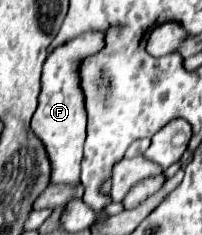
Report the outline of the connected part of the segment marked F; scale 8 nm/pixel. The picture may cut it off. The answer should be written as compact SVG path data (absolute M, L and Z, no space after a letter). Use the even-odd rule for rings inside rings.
M86 33L68 41L48 55L42 73L42 91L38 97L38 109L32 117L32 131L44 143L48 159L50 159L50 185L80 185L80 163L82 163L82 145L86 137L86 109L84 95L78 81L78 65L80 61L102 49L104 41L98 33Z

